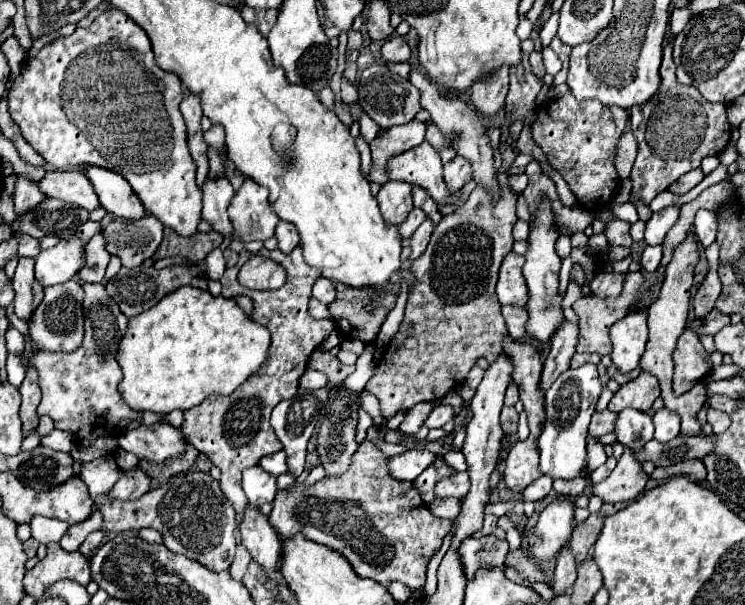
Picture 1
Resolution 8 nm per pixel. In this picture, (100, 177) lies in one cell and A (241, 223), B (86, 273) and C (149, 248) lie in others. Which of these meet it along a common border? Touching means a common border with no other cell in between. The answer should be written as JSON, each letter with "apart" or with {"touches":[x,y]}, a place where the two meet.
{"A":"apart","B":"apart","C":{"touches":[130,220]}}

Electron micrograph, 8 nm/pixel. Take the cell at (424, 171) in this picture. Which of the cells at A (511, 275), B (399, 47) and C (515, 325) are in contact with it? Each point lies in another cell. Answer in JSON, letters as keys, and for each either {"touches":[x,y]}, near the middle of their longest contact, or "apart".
{"A":"apart","B":"apart","C":"apart"}

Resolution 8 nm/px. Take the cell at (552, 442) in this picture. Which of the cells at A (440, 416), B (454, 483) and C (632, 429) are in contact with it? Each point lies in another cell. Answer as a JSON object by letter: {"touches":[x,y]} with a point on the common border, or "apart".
{"A":"apart","B":"apart","C":"apart"}

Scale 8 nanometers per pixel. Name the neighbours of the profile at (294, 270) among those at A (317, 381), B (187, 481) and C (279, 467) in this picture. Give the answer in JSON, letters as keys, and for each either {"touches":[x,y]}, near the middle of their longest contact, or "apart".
{"A":{"touches":[300,377]},"B":{"touches":[228,500]},"C":{"touches":[269,454]}}

